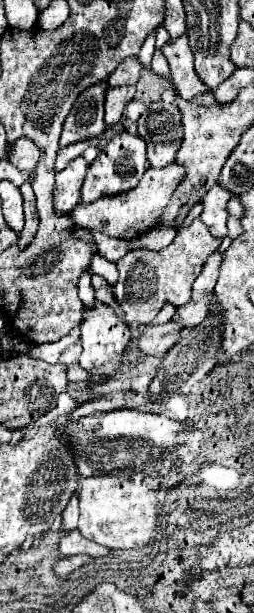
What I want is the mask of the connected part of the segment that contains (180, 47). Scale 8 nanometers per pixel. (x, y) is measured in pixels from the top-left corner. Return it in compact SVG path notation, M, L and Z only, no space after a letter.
M187 35L179 37L175 43L167 43L161 51L171 69L171 75L169 75L171 87L181 99L193 101L195 97L201 97L203 93L207 93L207 87L199 81L193 69L193 53L187 45Z

